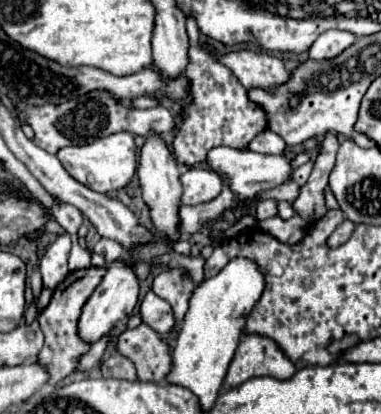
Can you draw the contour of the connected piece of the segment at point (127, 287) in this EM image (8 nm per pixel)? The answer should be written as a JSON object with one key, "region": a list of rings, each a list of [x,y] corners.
{"region":[[[122,259],[110,263],[100,285],[96,287],[96,291],[92,293],[92,297],[86,301],[86,305],[82,309],[82,317],[78,321],[80,337],[88,343],[94,343],[102,335],[106,335],[116,325],[116,321],[130,317],[138,303],[138,293],[140,293],[140,283],[138,283],[138,275],[134,273],[134,265],[126,263]]]}

